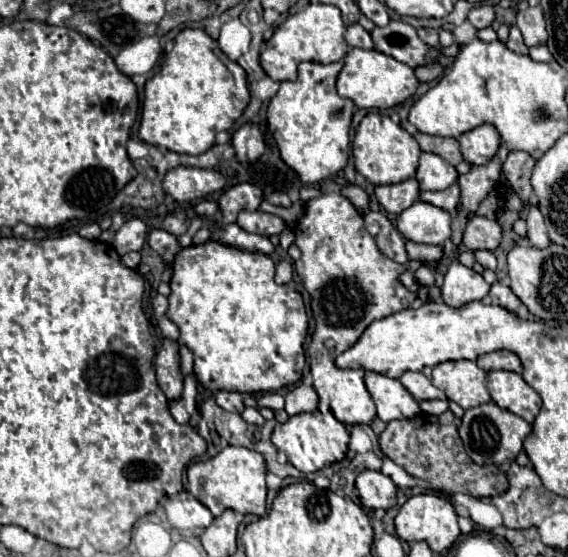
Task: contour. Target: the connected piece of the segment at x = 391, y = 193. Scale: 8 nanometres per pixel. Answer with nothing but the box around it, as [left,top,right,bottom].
[374,177,420,215]

